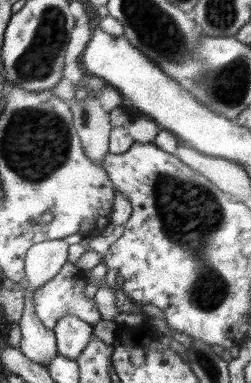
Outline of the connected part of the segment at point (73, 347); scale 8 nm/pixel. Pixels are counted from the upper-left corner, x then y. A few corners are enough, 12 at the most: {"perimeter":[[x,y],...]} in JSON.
{"perimeter":[[64,315],[53,330],[57,351],[76,360],[93,326]]}

